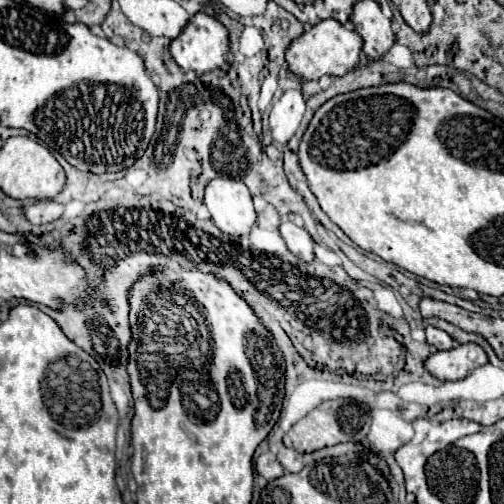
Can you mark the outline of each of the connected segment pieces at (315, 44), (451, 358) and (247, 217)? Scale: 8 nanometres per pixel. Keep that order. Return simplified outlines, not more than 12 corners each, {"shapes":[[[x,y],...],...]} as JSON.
{"shapes":[[[327,18],[289,48],[303,80],[345,76],[359,64],[363,40]],[[477,344],[431,354],[425,368],[439,380],[461,380],[487,362]],[[215,178],[205,204],[215,226],[249,234],[255,208],[247,186]]]}

